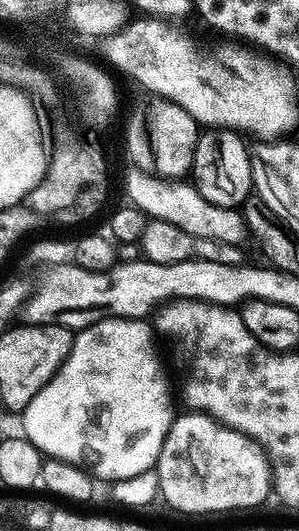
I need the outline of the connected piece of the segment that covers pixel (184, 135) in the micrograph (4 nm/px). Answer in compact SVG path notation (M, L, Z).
M154 97L153 102L141 106L123 126L123 142L132 146L133 158L149 170L170 174L172 179L181 180L192 171L193 153L199 133L199 123L179 104L166 98Z

